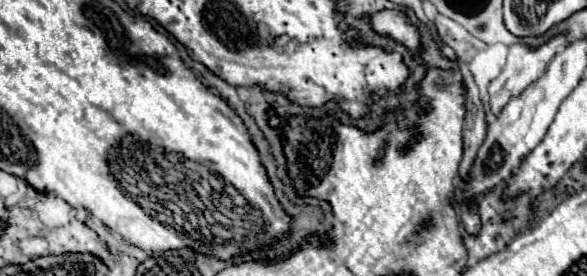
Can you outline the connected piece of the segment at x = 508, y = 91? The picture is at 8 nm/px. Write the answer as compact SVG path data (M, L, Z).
M565 33L555 35L553 39L549 39L547 43L539 45L539 47L527 47L525 43L515 43L515 45L511 45L509 55L507 55L507 63L505 63L501 75L499 75L497 79L493 79L491 85L489 85L489 105L491 105L491 109L493 109L493 111L501 111L501 109L505 107L505 103L507 103L513 95L519 95L525 87L529 87L533 81L537 81L537 79L545 73L545 69L547 69L547 65L551 63L551 59L553 59L559 51L563 51L565 45L567 45L567 35L565 35Z

